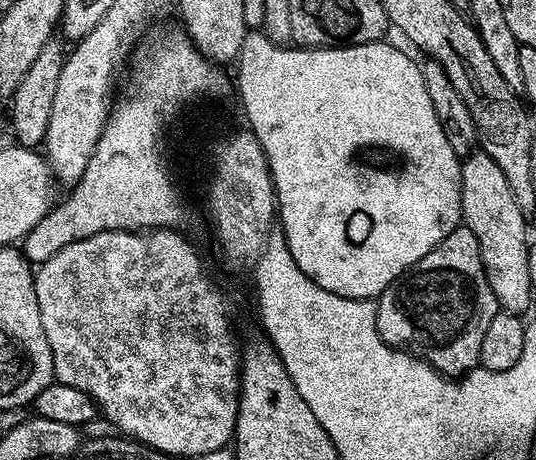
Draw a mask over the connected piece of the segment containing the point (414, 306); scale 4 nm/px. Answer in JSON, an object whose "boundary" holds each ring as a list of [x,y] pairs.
{"boundary":[[[463,224],[452,230],[450,236],[442,239],[433,250],[426,252],[418,264],[414,264],[403,276],[388,285],[376,302],[376,323],[382,340],[386,340],[388,346],[423,358],[445,376],[463,376],[480,366],[486,328],[499,313],[500,302],[494,296],[484,271],[478,236],[474,236],[474,232],[470,232],[470,228]]]}

